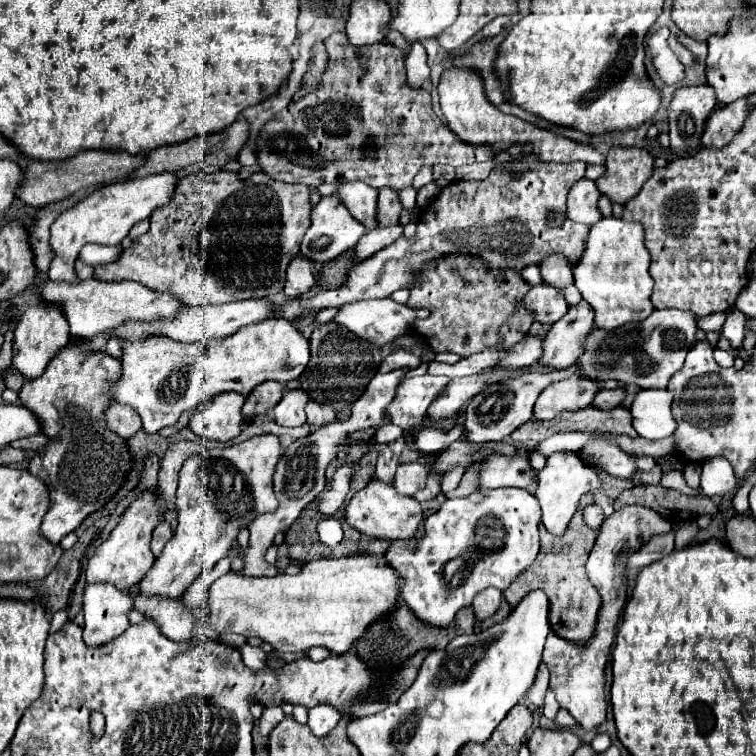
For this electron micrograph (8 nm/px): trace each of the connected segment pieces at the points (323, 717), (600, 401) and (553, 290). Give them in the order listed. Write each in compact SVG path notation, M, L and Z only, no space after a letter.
M318 703L316 707L308 709L308 727L316 737L328 735L338 721L340 721L340 713L330 703Z
M618 387L618 389L600 389L600 393L596 395L596 399L592 401L592 405L600 407L600 409L612 409L616 405L622 403L622 399L626 397L626 389Z
M540 283L524 299L524 305L536 315L536 321L556 323L568 311L566 299L556 285Z

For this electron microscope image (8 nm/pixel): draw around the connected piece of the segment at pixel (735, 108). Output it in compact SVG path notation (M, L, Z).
M748 97L738 99L736 103L718 107L712 113L712 117L708 117L708 123L702 135L702 145L704 147L712 145L716 149L726 147L736 137L736 133L744 127L744 121L750 115L750 111L752 107L748 103Z

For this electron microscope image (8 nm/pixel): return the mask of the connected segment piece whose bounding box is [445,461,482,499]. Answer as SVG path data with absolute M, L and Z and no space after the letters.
M482 461L472 463L472 465L464 471L464 475L462 475L462 481L460 481L458 489L454 489L453 491L446 493L445 496L449 499L456 499L456 497L468 497L468 495L472 495L474 491L478 491L480 471L482 471L480 467L482 467Z

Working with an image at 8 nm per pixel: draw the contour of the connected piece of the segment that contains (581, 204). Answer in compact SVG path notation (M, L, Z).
M584 177L570 187L566 215L572 221L584 223L584 225L594 225L602 217L602 213L598 209L598 199L600 199L600 191L596 187L596 181Z

